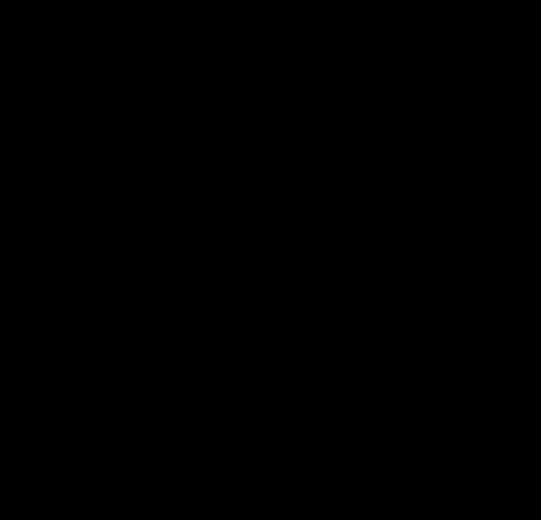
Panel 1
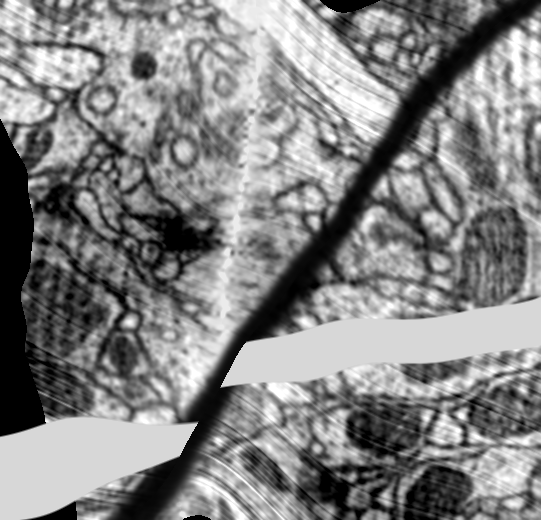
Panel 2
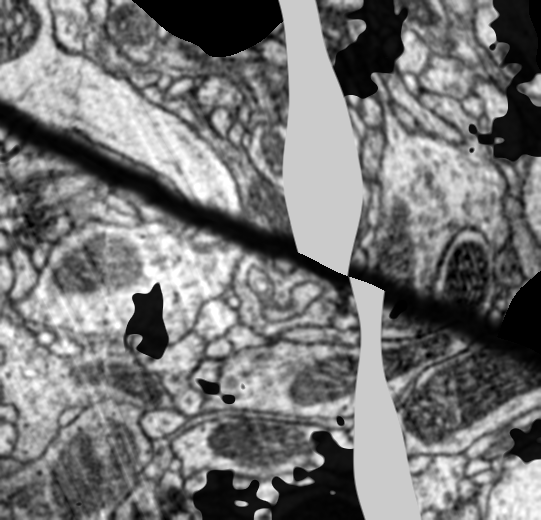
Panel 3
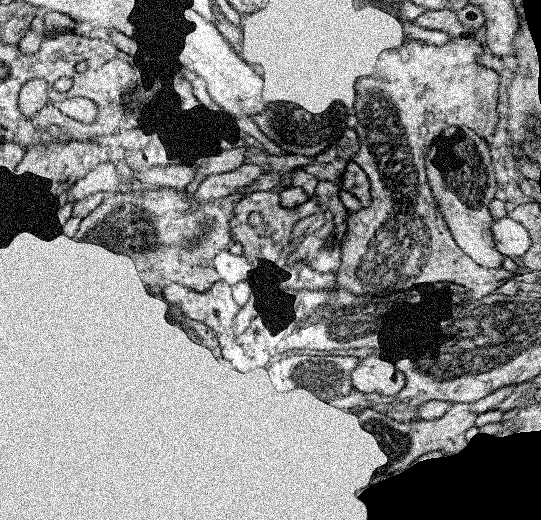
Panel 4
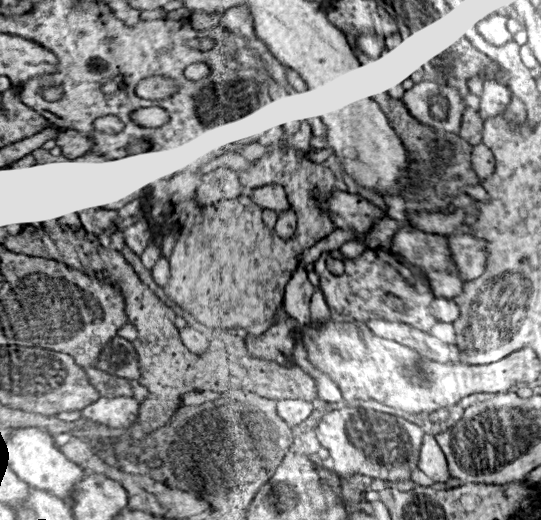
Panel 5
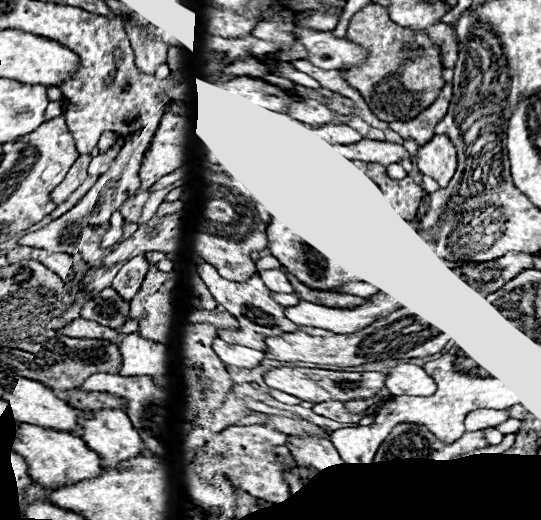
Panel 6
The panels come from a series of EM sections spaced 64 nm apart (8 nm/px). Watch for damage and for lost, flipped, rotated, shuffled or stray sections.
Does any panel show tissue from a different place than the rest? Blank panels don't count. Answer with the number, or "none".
none

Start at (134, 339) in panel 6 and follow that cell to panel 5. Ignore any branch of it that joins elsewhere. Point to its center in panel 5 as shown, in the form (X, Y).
(115, 412)

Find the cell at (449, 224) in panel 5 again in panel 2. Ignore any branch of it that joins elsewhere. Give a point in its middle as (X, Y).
(404, 160)

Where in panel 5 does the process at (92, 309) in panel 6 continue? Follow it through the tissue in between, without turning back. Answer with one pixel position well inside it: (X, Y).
(120, 359)

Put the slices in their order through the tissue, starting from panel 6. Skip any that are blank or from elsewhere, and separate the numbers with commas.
6, 4, 3, 2, 5

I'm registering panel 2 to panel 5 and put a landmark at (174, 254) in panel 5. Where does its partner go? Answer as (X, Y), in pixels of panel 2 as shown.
(190, 266)

